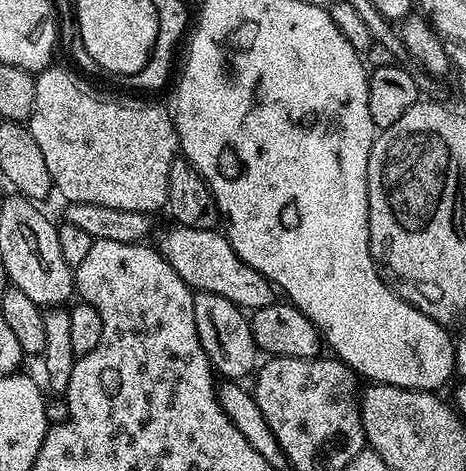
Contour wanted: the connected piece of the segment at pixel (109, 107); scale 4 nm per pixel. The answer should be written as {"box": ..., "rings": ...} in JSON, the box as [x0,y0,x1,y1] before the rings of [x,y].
{"box":[29,66,179,214],"rings":[[[58,66],[43,69],[35,76],[37,86],[37,98],[33,106],[33,114],[29,121],[29,127],[33,138],[37,138],[37,146],[41,146],[41,154],[45,154],[45,166],[49,166],[51,183],[64,196],[67,202],[93,202],[101,206],[110,208],[120,208],[121,210],[133,210],[134,212],[145,212],[155,214],[167,202],[167,183],[169,182],[169,170],[171,164],[176,160],[179,152],[179,135],[175,132],[175,122],[170,111],[158,108],[155,104],[114,104],[111,100],[98,100],[95,96],[90,96],[83,88],[78,88],[71,81],[71,76],[67,72],[62,72]]]}

